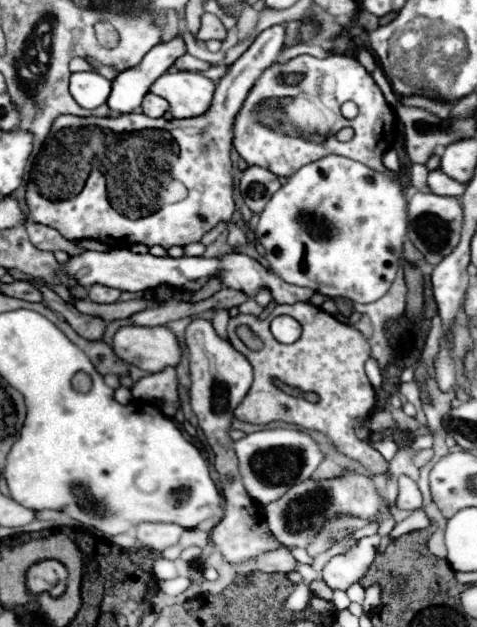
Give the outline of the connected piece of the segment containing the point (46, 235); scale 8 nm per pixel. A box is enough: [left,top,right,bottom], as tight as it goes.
[27,219,83,255]

